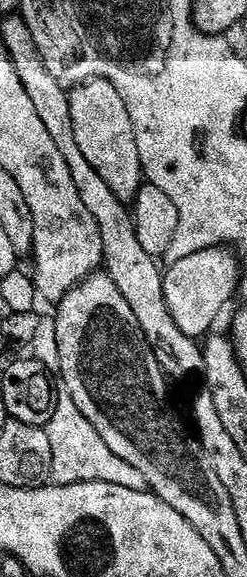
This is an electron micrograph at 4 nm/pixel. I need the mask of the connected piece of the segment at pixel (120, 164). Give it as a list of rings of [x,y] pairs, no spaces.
[[[96,78],[81,83],[69,91],[68,111],[70,135],[76,140],[76,148],[80,150],[84,160],[88,160],[96,176],[100,176],[100,180],[112,190],[115,197],[123,204],[129,203],[142,189],[144,175],[125,118],[122,98],[112,88],[110,82]]]

